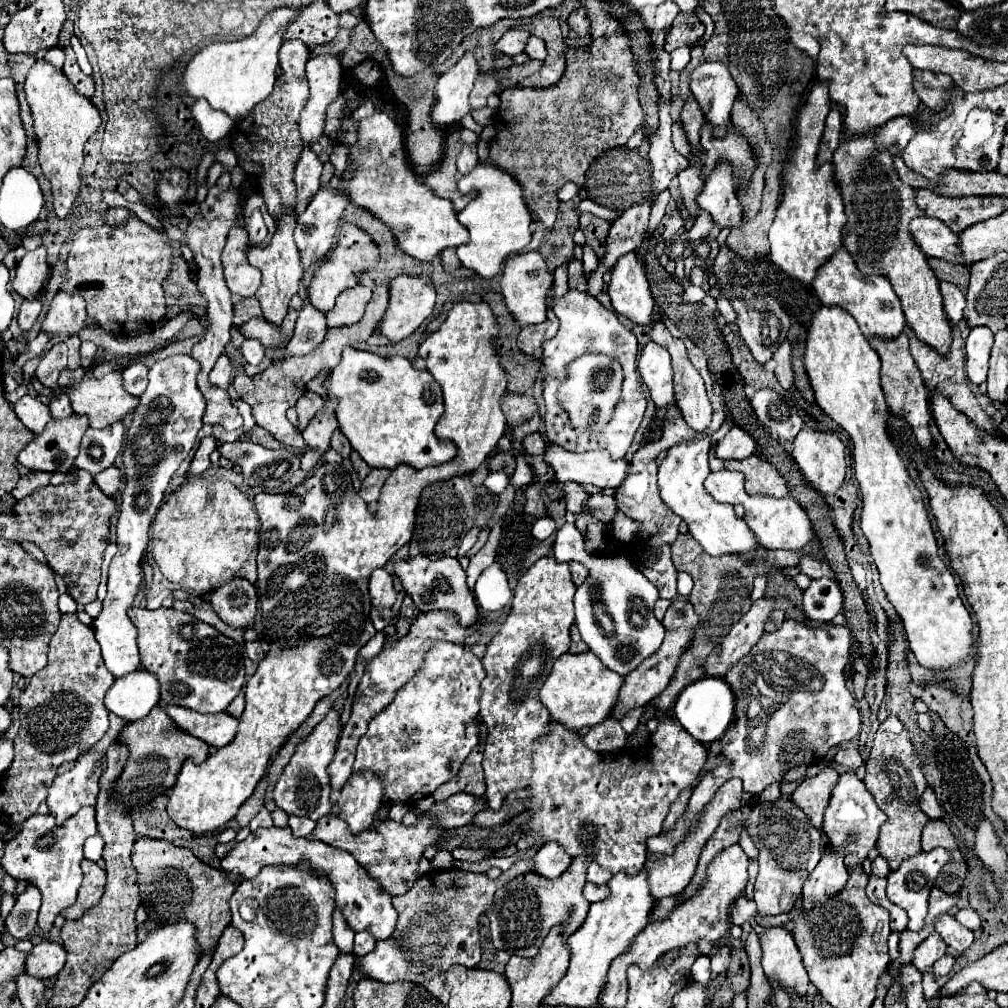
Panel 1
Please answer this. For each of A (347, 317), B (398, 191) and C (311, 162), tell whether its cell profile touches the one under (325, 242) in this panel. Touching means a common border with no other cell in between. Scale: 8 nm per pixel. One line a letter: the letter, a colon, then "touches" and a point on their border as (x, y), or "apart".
A: apart
B: touches (348, 193)
C: touches (309, 203)

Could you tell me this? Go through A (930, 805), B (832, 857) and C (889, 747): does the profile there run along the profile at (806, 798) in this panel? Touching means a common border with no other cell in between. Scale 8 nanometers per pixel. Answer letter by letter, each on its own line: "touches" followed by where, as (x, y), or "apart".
A: apart
B: apart
C: apart

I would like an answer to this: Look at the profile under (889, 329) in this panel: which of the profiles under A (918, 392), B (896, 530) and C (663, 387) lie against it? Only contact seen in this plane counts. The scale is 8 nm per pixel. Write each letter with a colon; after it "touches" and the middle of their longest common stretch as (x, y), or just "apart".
A: touches (885, 337)
B: touches (850, 315)
C: apart

